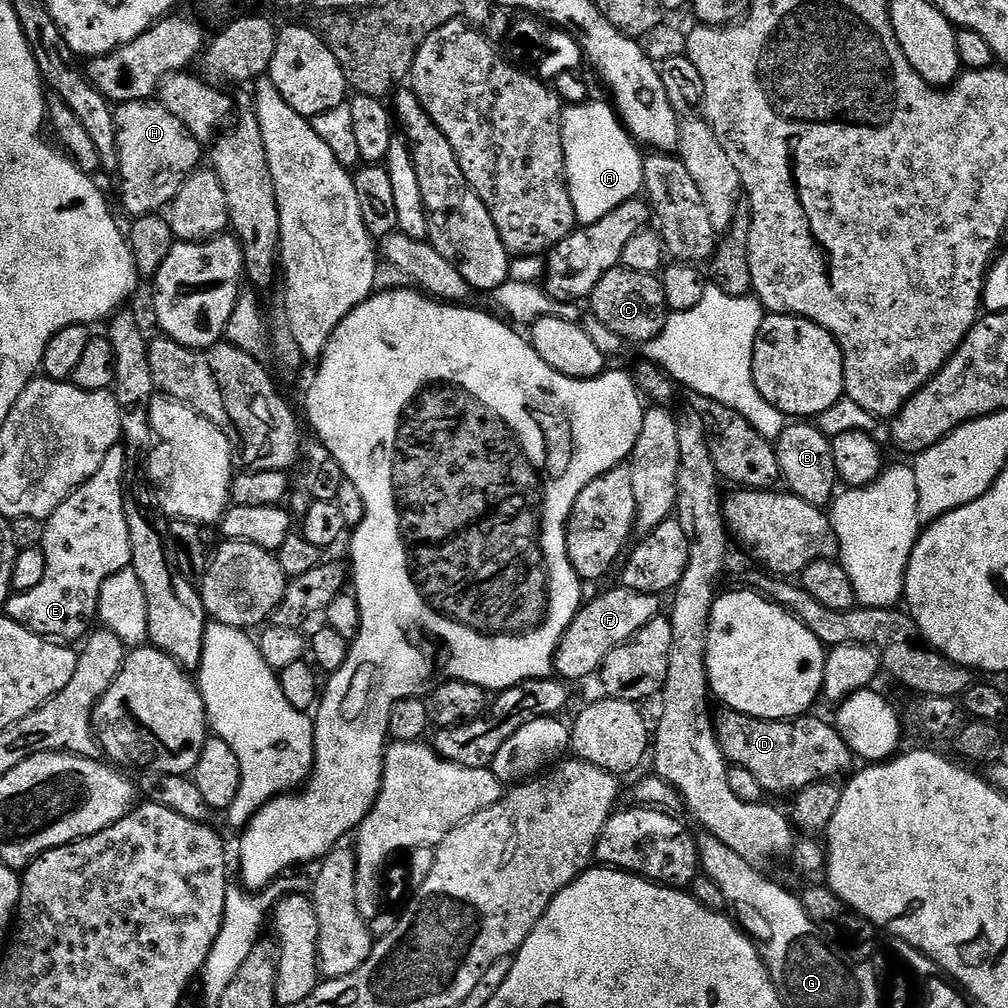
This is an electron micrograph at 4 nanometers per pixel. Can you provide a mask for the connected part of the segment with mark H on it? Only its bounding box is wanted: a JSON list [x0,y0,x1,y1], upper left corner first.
[115,100,201,218]

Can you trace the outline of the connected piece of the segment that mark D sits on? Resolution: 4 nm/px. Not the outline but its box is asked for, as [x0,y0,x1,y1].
[714,707,854,794]

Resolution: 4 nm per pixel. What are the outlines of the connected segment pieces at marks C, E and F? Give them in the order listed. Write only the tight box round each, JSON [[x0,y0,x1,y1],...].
[[590,266,670,346],[6,446,132,642],[554,586,661,682]]

